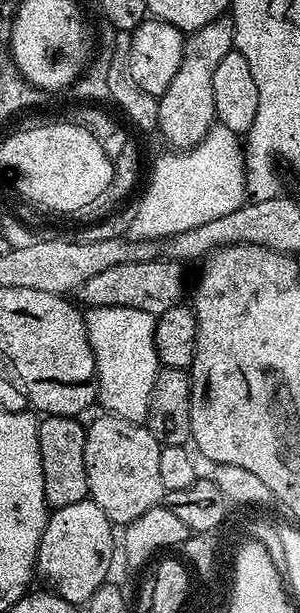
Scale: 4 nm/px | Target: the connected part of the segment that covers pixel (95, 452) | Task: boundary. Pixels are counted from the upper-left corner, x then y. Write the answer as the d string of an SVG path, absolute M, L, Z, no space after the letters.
M103 413L86 428L84 459L87 463L89 497L107 514L109 520L124 527L139 519L143 511L162 504L167 490L159 475L162 446L144 424L121 416Z

